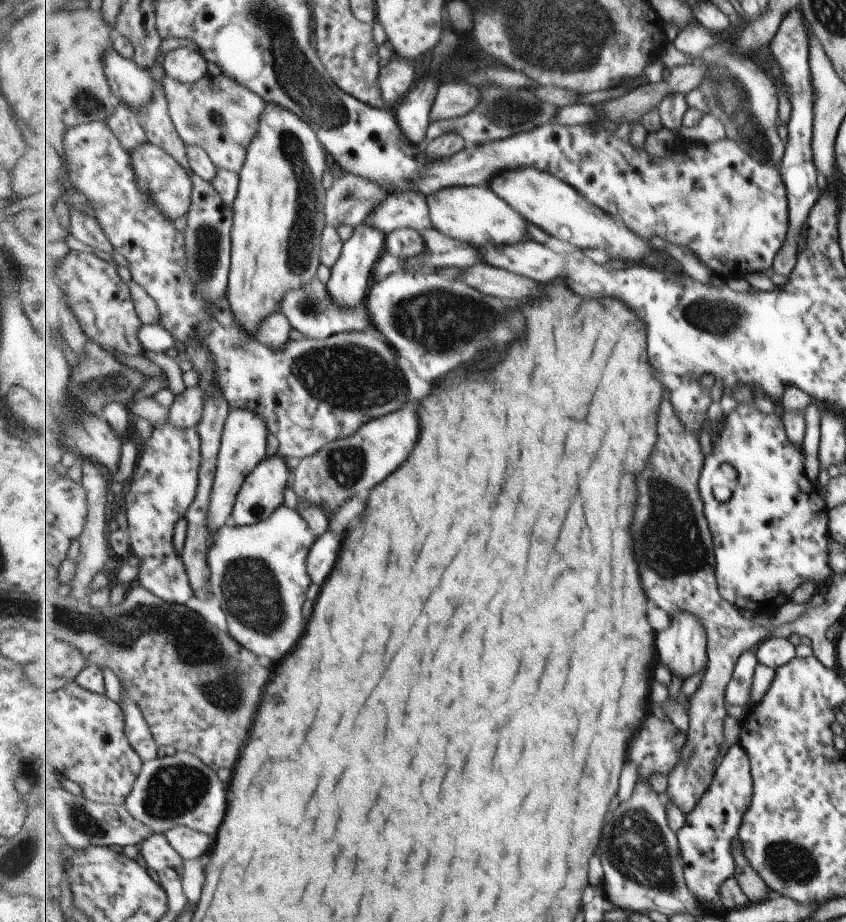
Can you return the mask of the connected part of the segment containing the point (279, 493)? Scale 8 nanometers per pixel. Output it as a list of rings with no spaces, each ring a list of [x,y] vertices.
[[[275,455],[266,458],[251,476],[248,476],[244,487],[236,502],[233,514],[233,523],[238,526],[253,526],[260,522],[265,522],[274,516],[274,512],[278,508],[282,508],[282,504],[287,503],[286,490],[290,486],[290,478],[292,478],[292,470],[288,466],[288,457]]]

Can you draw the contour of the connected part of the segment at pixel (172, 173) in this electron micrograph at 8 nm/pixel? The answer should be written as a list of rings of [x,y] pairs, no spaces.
[[[150,141],[142,144],[142,148],[132,150],[131,154],[138,182],[142,182],[142,188],[156,200],[156,204],[160,204],[164,214],[174,219],[189,215],[193,204],[193,181],[188,168],[180,164],[180,160],[176,160],[170,152]]]

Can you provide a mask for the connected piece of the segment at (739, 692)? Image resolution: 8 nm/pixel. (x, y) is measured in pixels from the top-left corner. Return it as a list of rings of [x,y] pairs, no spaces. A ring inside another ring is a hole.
[[[758,647],[748,650],[736,668],[734,678],[727,689],[727,701],[734,706],[747,708],[752,700],[752,686],[756,668],[761,664],[758,658]]]

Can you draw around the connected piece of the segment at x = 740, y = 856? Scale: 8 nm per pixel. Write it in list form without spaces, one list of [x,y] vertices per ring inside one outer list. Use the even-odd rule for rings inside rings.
[[[740,837],[734,842],[734,858],[738,866],[735,878],[751,903],[763,902],[774,894],[746,856],[746,848]]]

